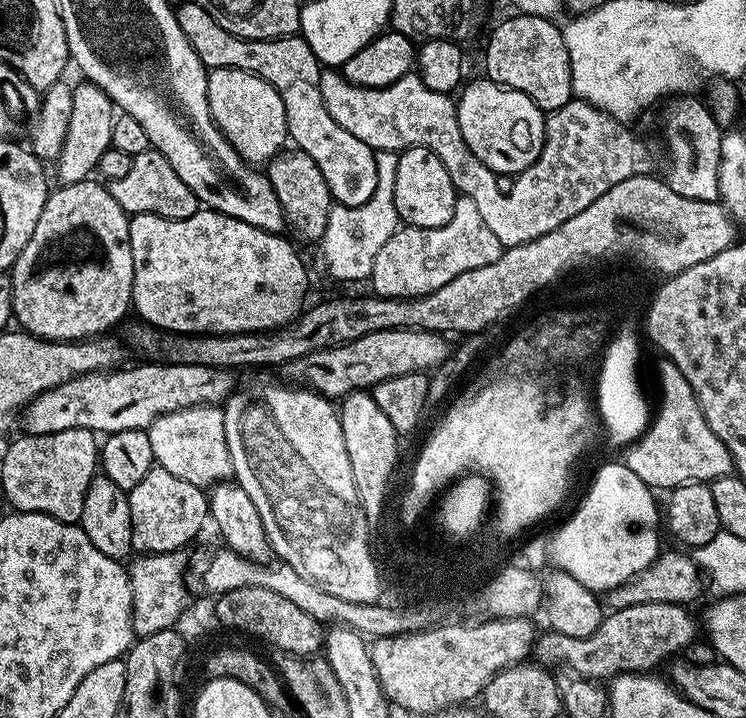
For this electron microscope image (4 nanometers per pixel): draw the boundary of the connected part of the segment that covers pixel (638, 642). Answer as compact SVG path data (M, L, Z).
M646 602L635 604L609 611L603 617L601 625L596 632L586 638L576 638L554 631L541 633L534 645L535 659L545 667L562 667L575 672L577 676L586 677L597 682L611 681L612 677L626 672L647 673L656 670L663 660L676 658L681 655L698 638L698 620L688 613L689 609L683 604L671 604L670 602Z

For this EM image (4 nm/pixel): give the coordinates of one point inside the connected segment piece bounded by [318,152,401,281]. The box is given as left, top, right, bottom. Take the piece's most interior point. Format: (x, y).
(355, 233)

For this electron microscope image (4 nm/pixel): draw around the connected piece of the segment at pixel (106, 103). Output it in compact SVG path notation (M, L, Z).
M77 83L72 89L72 109L70 110L70 126L66 126L66 138L60 147L60 155L54 167L60 175L61 185L76 184L80 180L89 179L96 172L102 154L112 147L111 131L114 130L114 105L96 84Z

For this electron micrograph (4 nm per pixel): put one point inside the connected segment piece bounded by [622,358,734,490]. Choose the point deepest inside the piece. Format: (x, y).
(678, 447)

